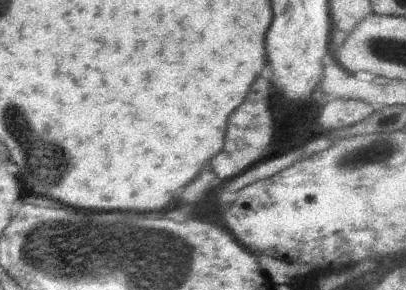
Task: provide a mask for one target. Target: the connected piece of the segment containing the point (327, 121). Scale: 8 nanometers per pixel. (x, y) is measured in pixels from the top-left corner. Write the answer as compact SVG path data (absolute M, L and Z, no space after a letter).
M336 98L321 108L318 122L325 130L334 132L357 124L375 111L375 108L355 99Z

